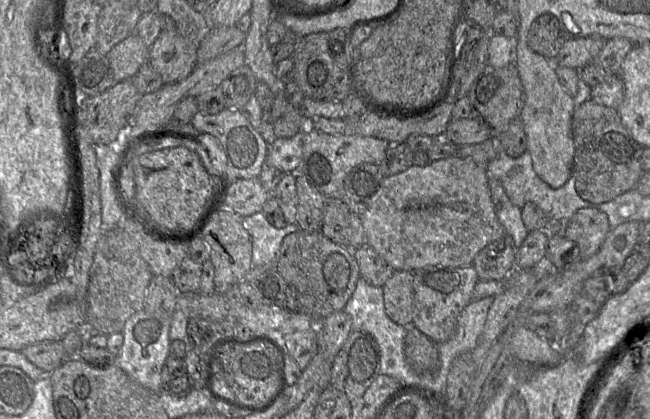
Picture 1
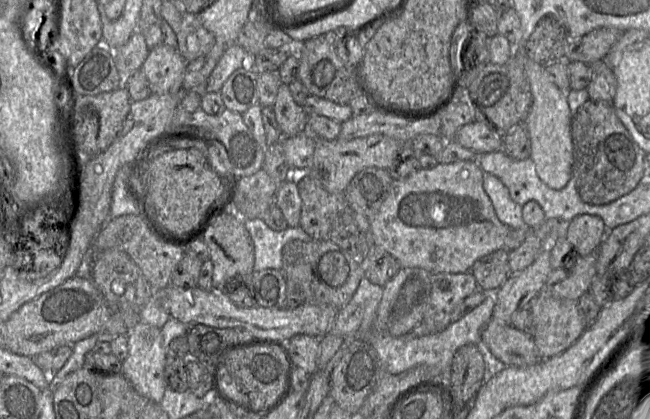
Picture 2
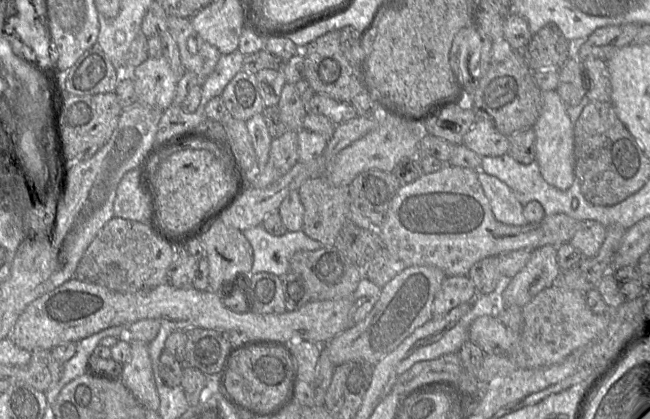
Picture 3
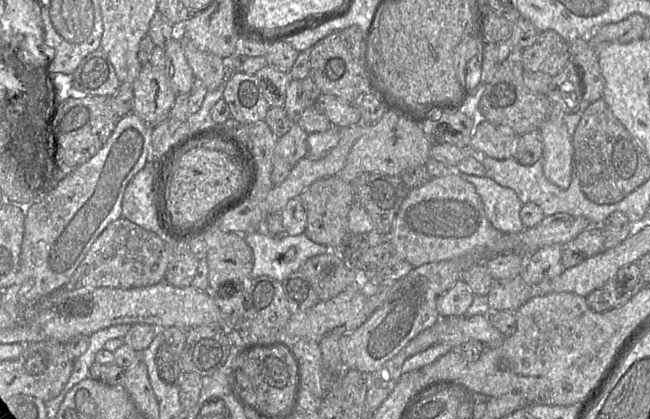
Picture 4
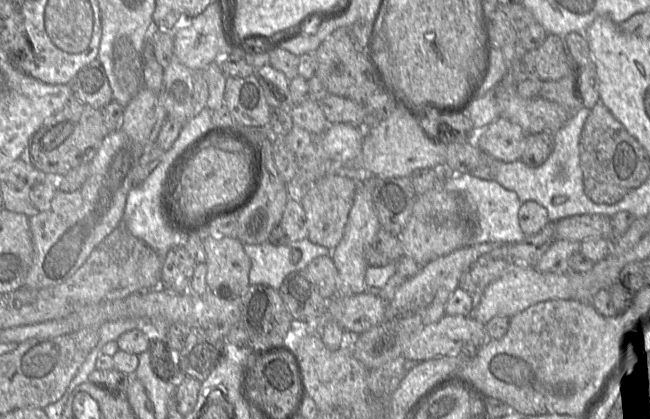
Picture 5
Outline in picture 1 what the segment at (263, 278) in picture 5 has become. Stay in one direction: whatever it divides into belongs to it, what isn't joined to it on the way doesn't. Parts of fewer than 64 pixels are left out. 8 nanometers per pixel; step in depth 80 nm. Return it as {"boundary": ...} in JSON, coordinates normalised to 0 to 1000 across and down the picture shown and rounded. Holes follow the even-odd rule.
{"boundary":[[[405,506],[374,518],[374,535],[388,573],[388,637],[422,637],[437,566],[462,549],[457,532],[423,544]]]}

